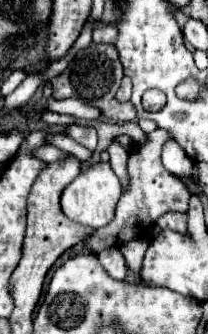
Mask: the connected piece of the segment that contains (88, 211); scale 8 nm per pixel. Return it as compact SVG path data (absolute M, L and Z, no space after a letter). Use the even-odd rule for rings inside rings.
M98 161L98 163L90 165L86 171L82 171L62 191L62 201L60 203L62 203L62 211L68 219L72 219L76 223L82 223L82 225L88 225L88 227L94 227L94 229L100 229L100 227L104 227L106 223L112 221L120 195L122 195L122 187L118 185L116 173L110 169L108 163Z

